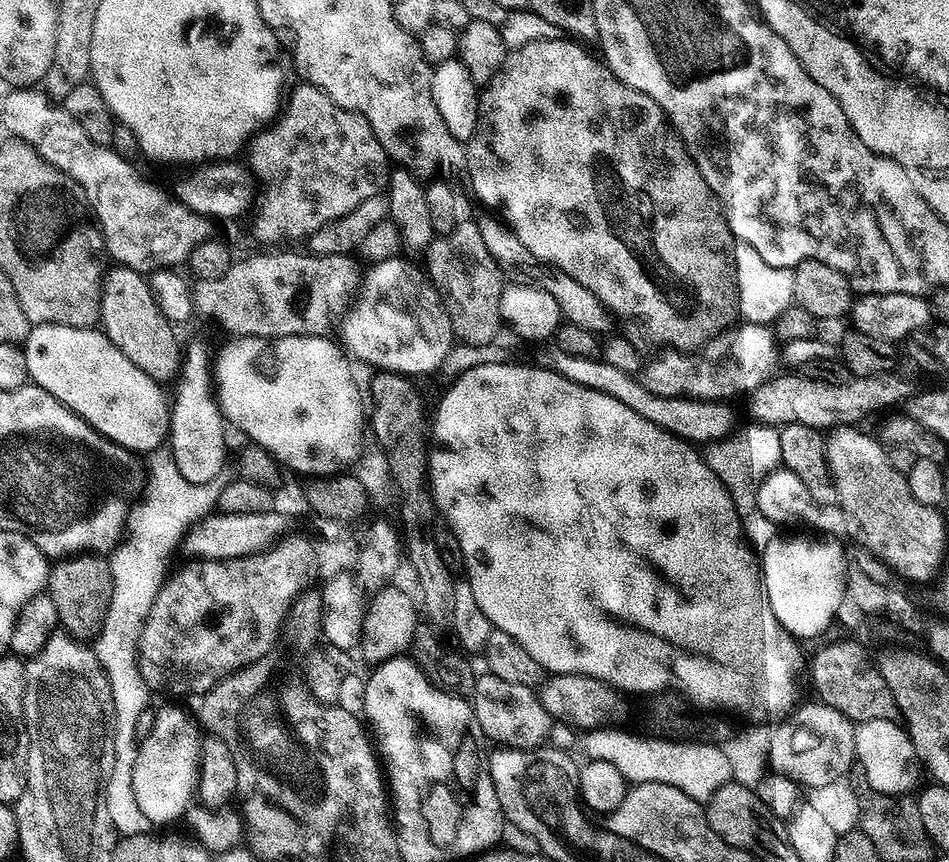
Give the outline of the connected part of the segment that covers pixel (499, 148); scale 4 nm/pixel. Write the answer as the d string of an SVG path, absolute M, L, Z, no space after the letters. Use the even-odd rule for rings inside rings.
M545 38L530 42L521 48L511 49L507 58L504 59L504 65L494 74L494 78L491 82L483 85L482 91L479 93L480 109L478 110L476 129L474 130L474 134L466 142L466 148L468 148L468 180L472 183L472 192L486 207L488 207L485 209L494 210L490 208L497 208L497 210L501 212L496 211L502 217L503 222L505 222L508 227L511 228L512 232L518 236L522 245L526 246L527 250L530 250L530 254L532 254L541 265L551 266L552 268L554 266L560 271L560 274L574 278L574 282L582 282L582 286L586 286L586 290L590 290L590 294L594 294L594 298L598 298L598 302L604 304L609 313L615 317L619 327L620 324L624 327L621 328L623 335L627 336L630 343L637 349L645 350L645 348L656 348L652 350L675 350L678 352L697 351L703 348L708 341L713 340L714 337L720 335L721 332L731 329L734 324L732 319L737 319L738 316L738 309L736 306L736 250L734 247L732 231L724 217L724 209L720 207L718 198L710 190L706 178L702 178L702 174L698 170L698 166L692 160L692 156L687 148L685 148L683 140L676 135L675 128L668 123L664 111L658 106L658 102L654 102L654 98L650 98L646 94L642 94L638 90L634 90L630 86L626 86L622 83L621 80L609 70L608 65L604 63L603 59L596 57L595 60L595 58L584 49L587 47L585 47L583 43L577 42L572 38L560 39L564 40L551 40L551 38Z

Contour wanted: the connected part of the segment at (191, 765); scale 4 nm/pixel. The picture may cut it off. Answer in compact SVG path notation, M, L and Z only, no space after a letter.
M164 706L151 719L150 734L139 743L131 785L134 798L149 825L168 824L191 805L200 779L202 732L195 720L178 706Z

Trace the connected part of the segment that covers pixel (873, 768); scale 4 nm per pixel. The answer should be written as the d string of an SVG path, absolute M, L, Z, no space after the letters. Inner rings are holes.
M868 719L855 726L855 754L862 766L868 788L887 796L907 795L922 776L922 768L914 750L907 729L901 723L890 719Z

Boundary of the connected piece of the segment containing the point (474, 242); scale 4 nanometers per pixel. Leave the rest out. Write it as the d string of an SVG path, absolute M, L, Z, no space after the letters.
M461 219L446 236L430 241L422 259L428 263L431 287L450 318L453 337L470 346L486 346L502 329L500 299L506 283L499 263L491 257L475 219Z

